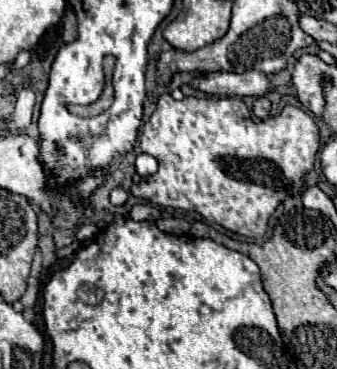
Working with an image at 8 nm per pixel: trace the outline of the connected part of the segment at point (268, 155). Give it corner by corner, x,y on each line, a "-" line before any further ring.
162,94
152,118
142,128
140,148
142,152
152,154
160,166
156,174
146,176
140,192
132,192
136,198
150,200
158,206
196,210
206,220
214,220
226,230
258,238
266,234
268,218
278,204
304,190
304,178
314,168
314,164
306,164
304,160
316,160
320,132
310,112
304,112
298,106
286,106
282,114
256,124
240,98
186,96
184,100
174,100
170,94

